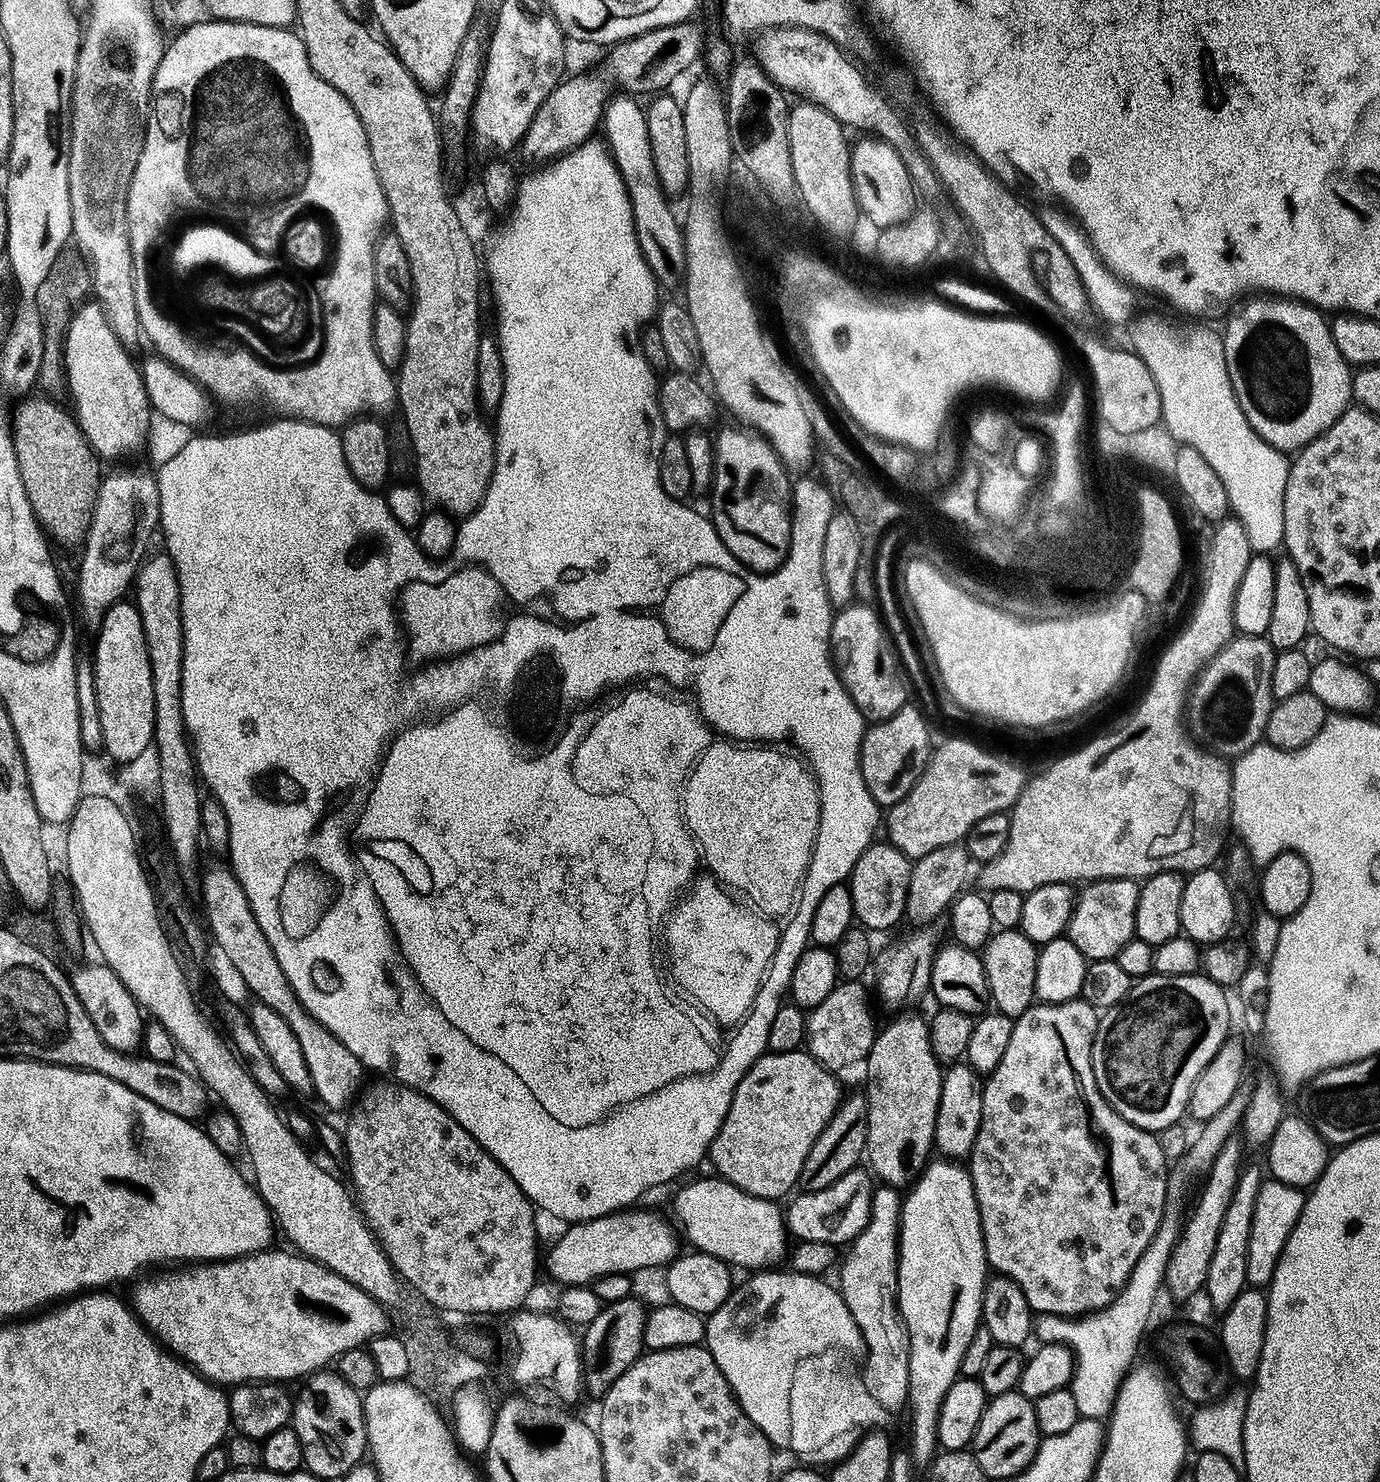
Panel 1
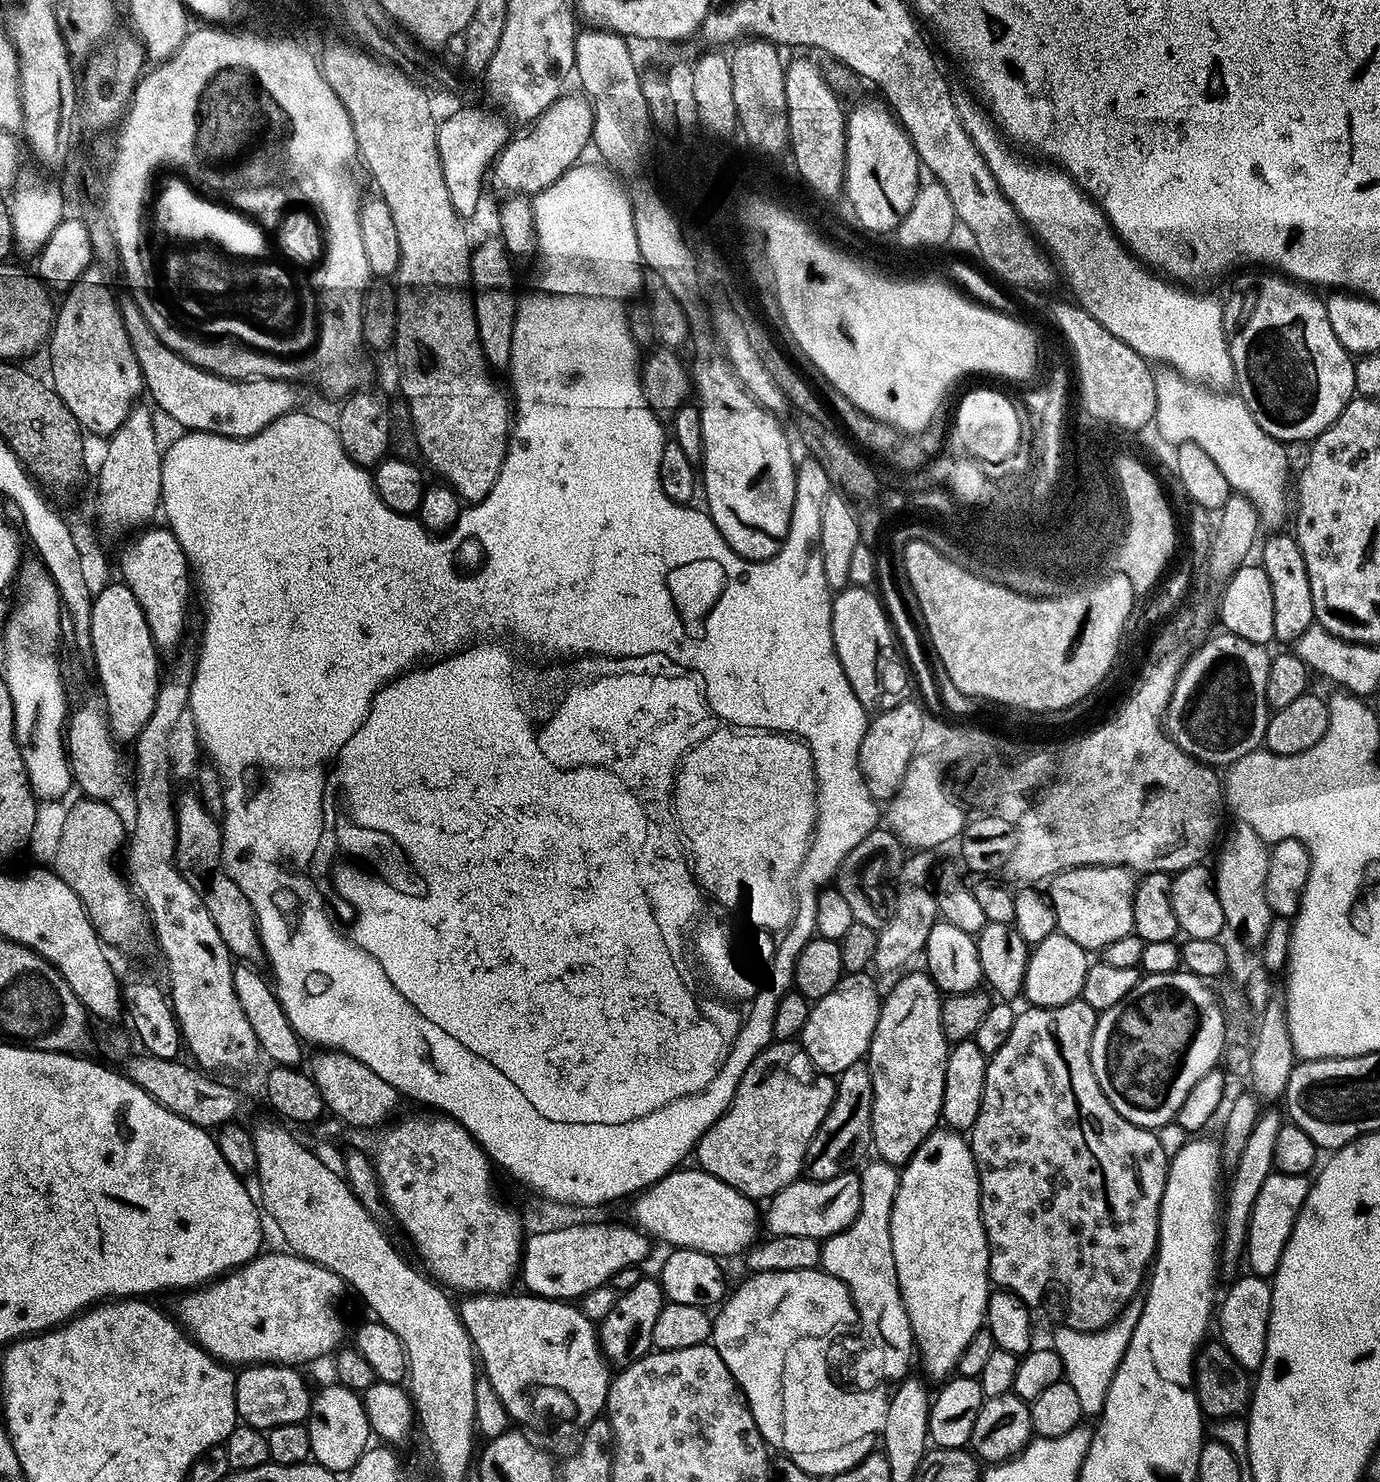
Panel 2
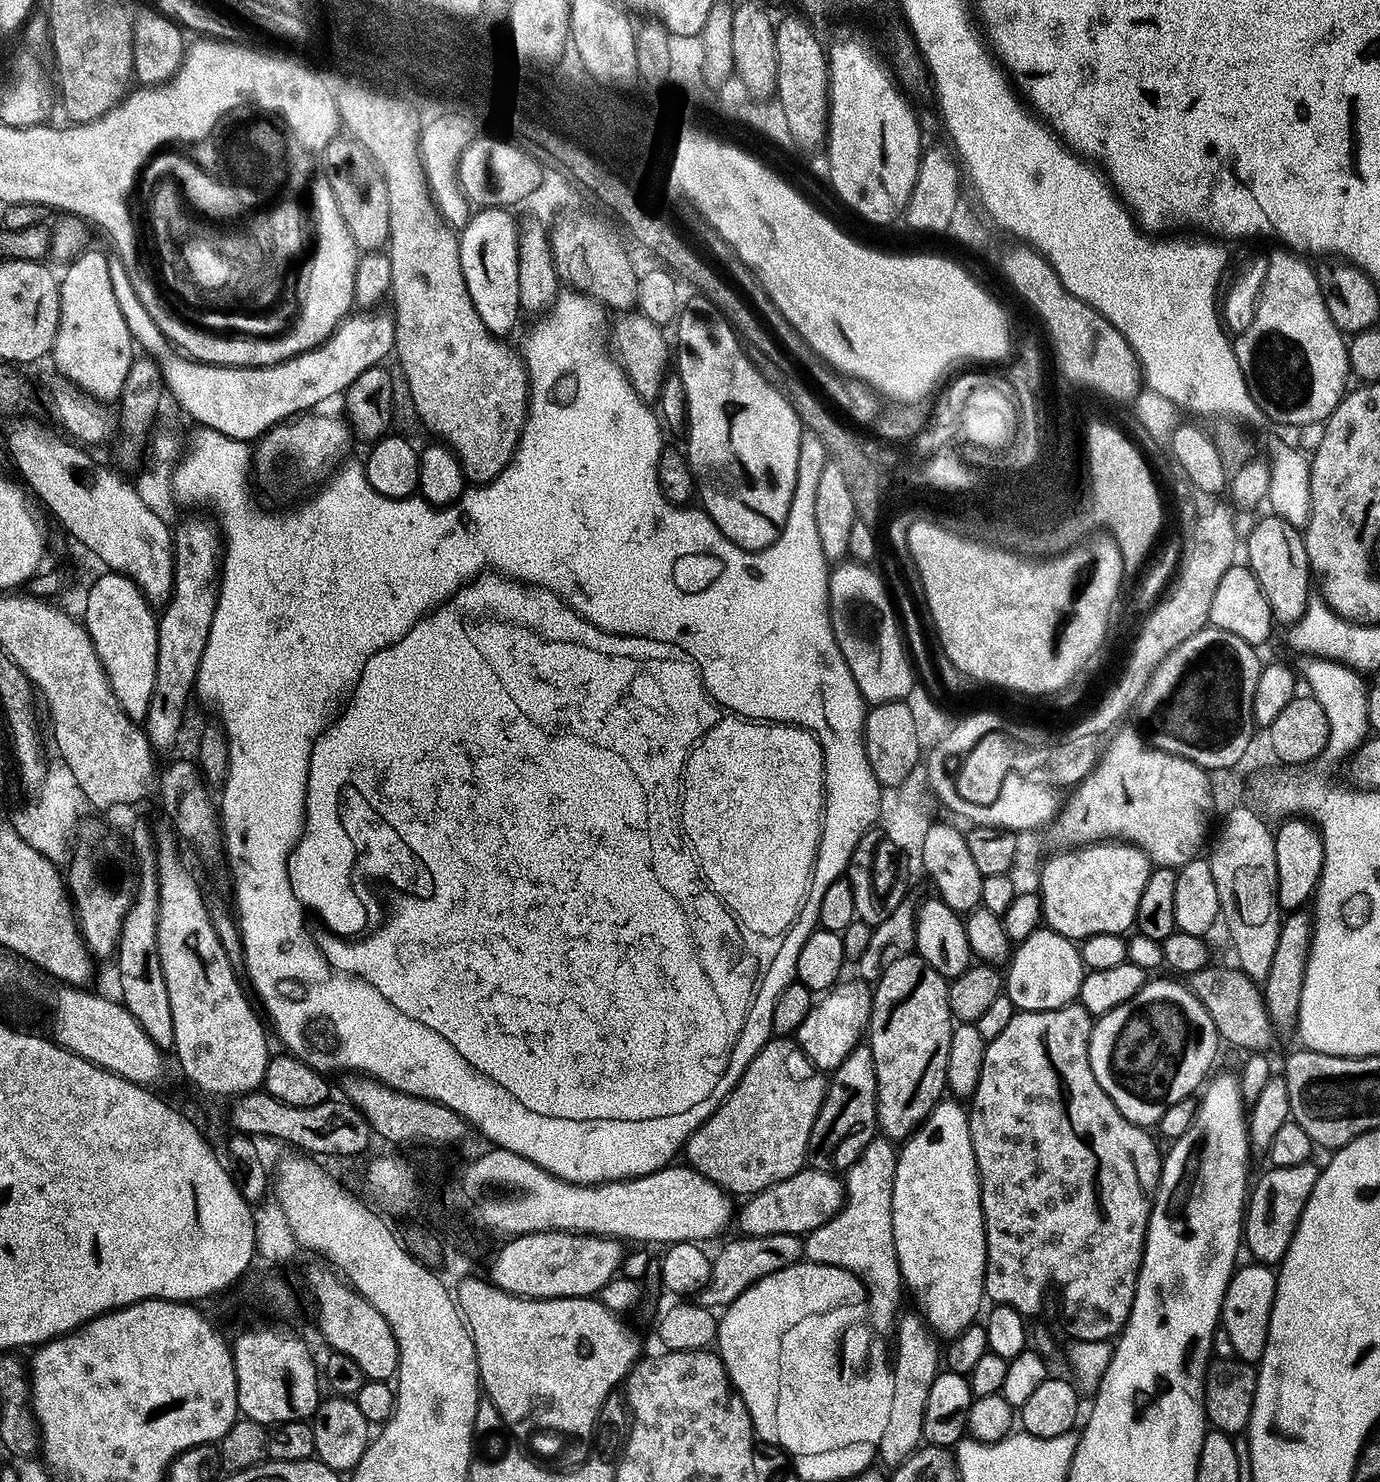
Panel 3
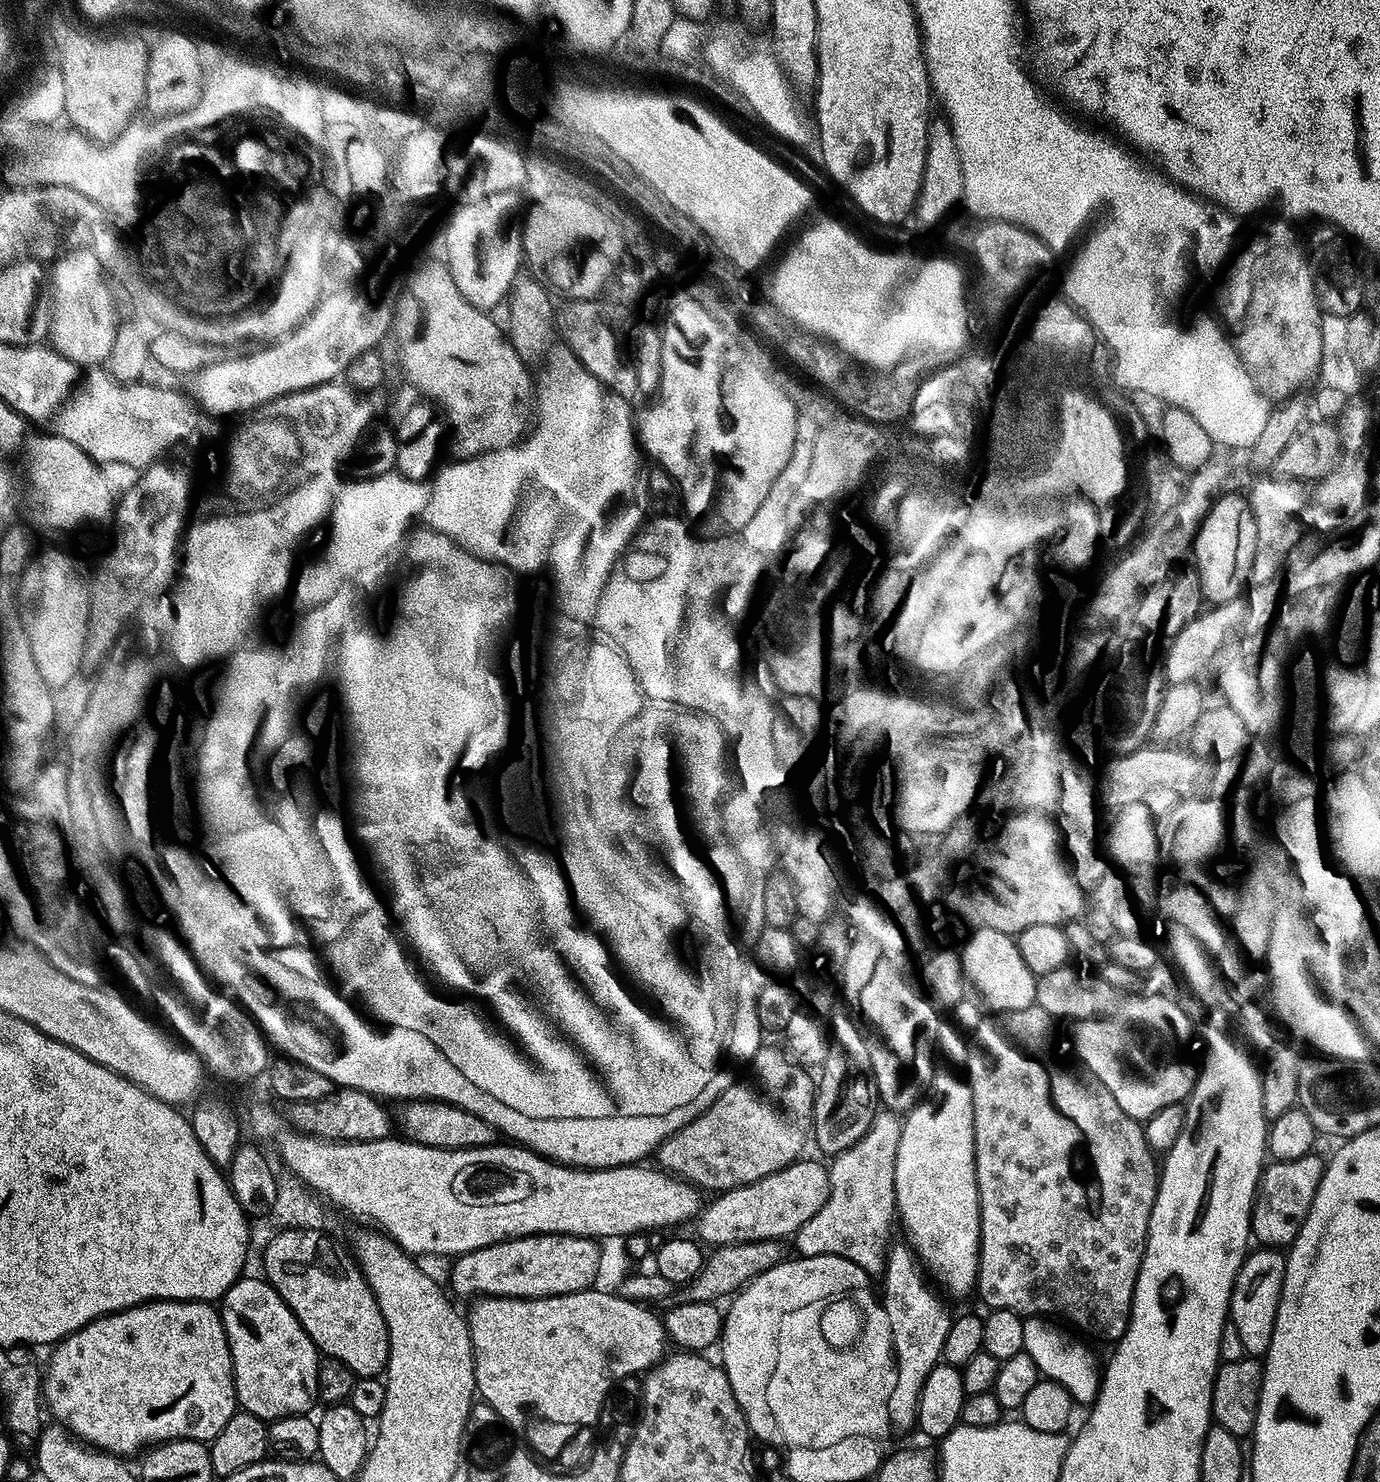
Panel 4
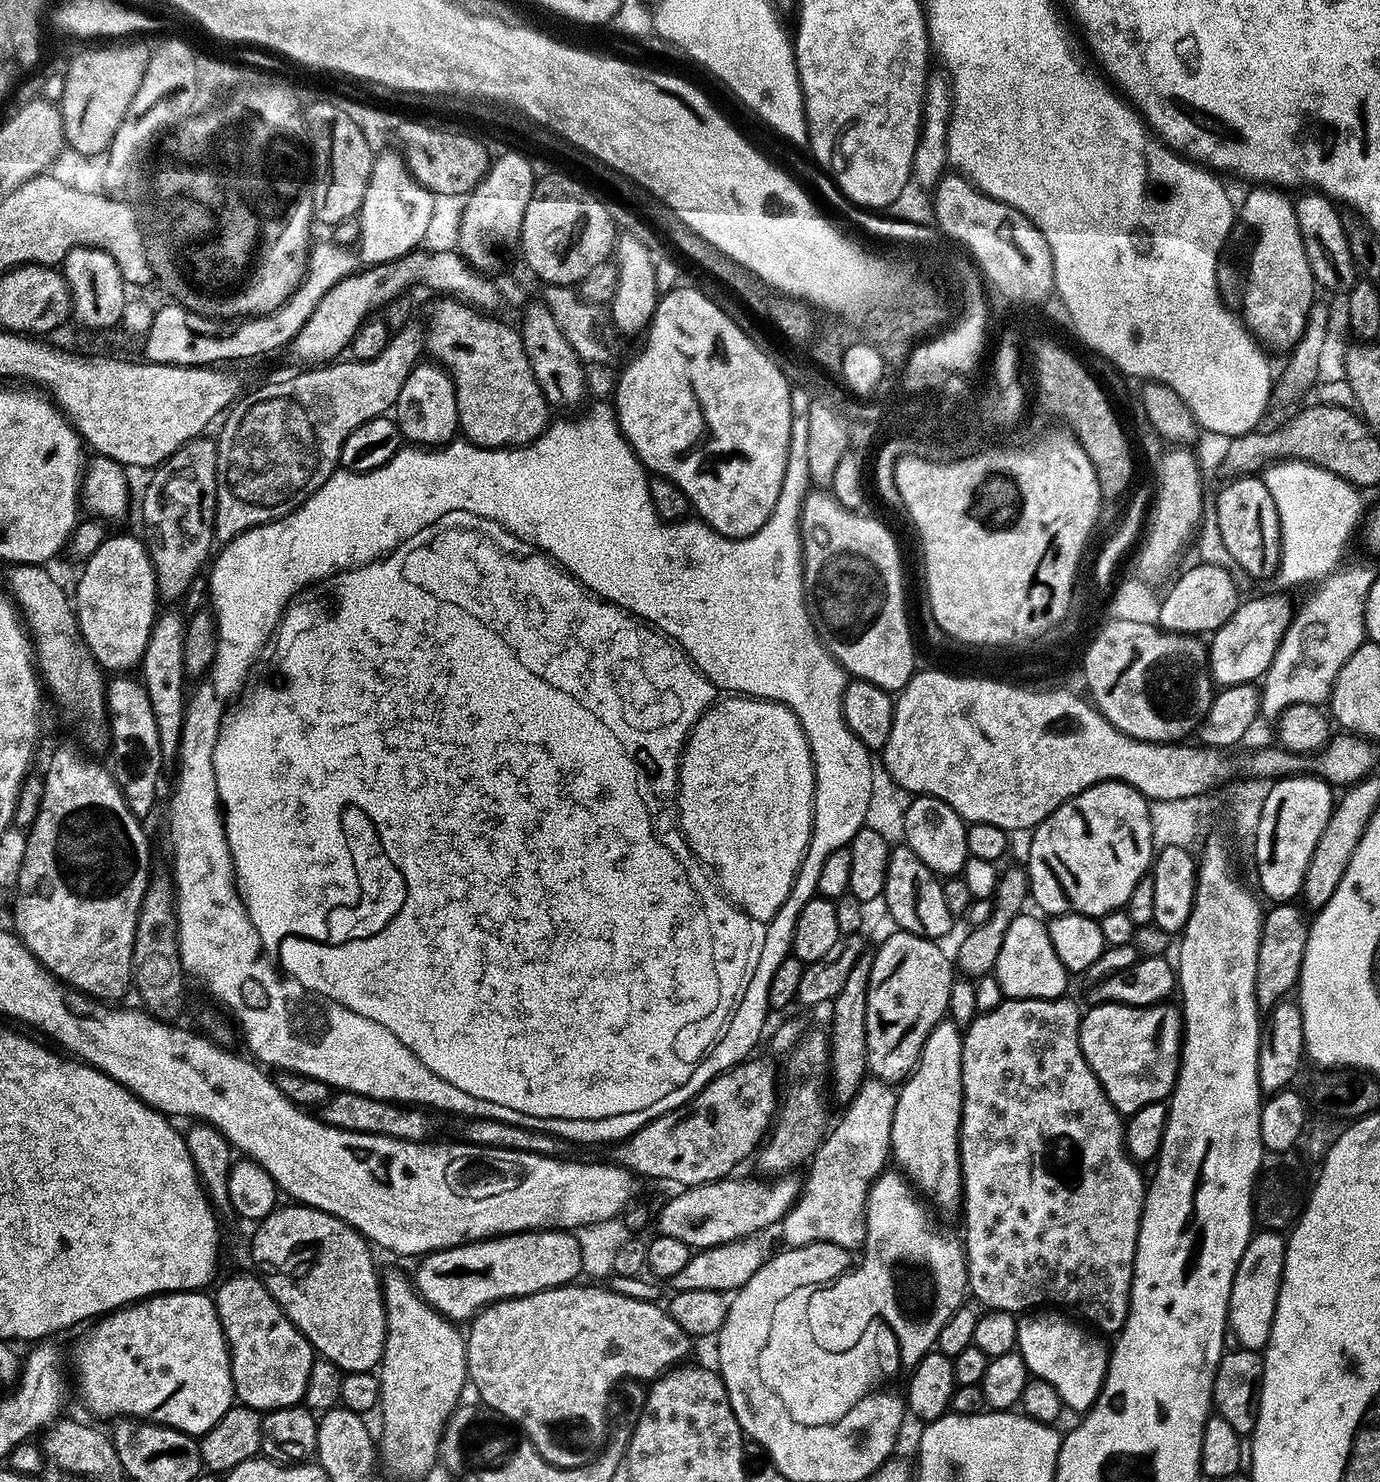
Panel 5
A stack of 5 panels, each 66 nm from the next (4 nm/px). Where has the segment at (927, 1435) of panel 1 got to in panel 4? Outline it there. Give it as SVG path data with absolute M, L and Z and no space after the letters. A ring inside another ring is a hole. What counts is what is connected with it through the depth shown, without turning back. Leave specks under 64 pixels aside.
M937 1071L932 1077L926 1095L917 1102L914 1107L903 1117L900 1125L900 1137L898 1138L898 1154L894 1162L894 1190L896 1191L896 1216L898 1224L904 1227L907 1243L916 1254L916 1259L934 1277L935 1283L945 1293L953 1292L956 1296L964 1296L970 1293L976 1286L976 1267L980 1265L980 1199L978 1198L978 1186L976 1185L976 1151L974 1150L974 1106L972 1105L972 1091L967 1079L963 1075L955 1076L952 1072Z

